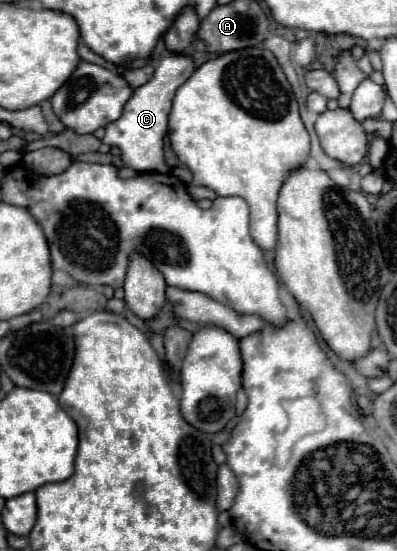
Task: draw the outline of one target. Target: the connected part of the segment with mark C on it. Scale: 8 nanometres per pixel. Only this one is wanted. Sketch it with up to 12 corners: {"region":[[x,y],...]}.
{"region":[[167,51],[103,143],[127,167],[169,171],[163,137],[191,55]]}

